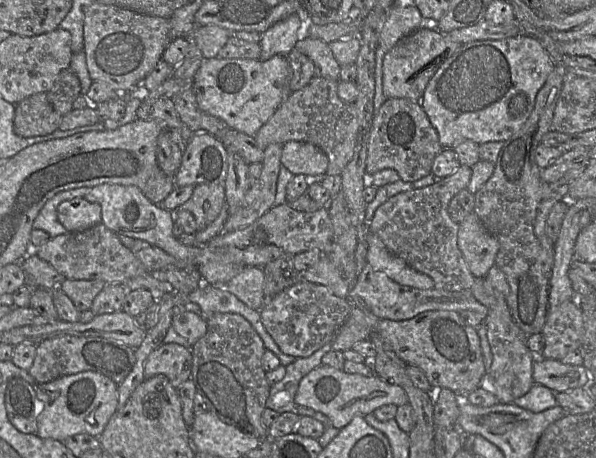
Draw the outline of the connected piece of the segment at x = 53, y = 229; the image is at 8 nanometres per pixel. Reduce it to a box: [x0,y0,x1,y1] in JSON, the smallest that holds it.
[33,187,88,237]

